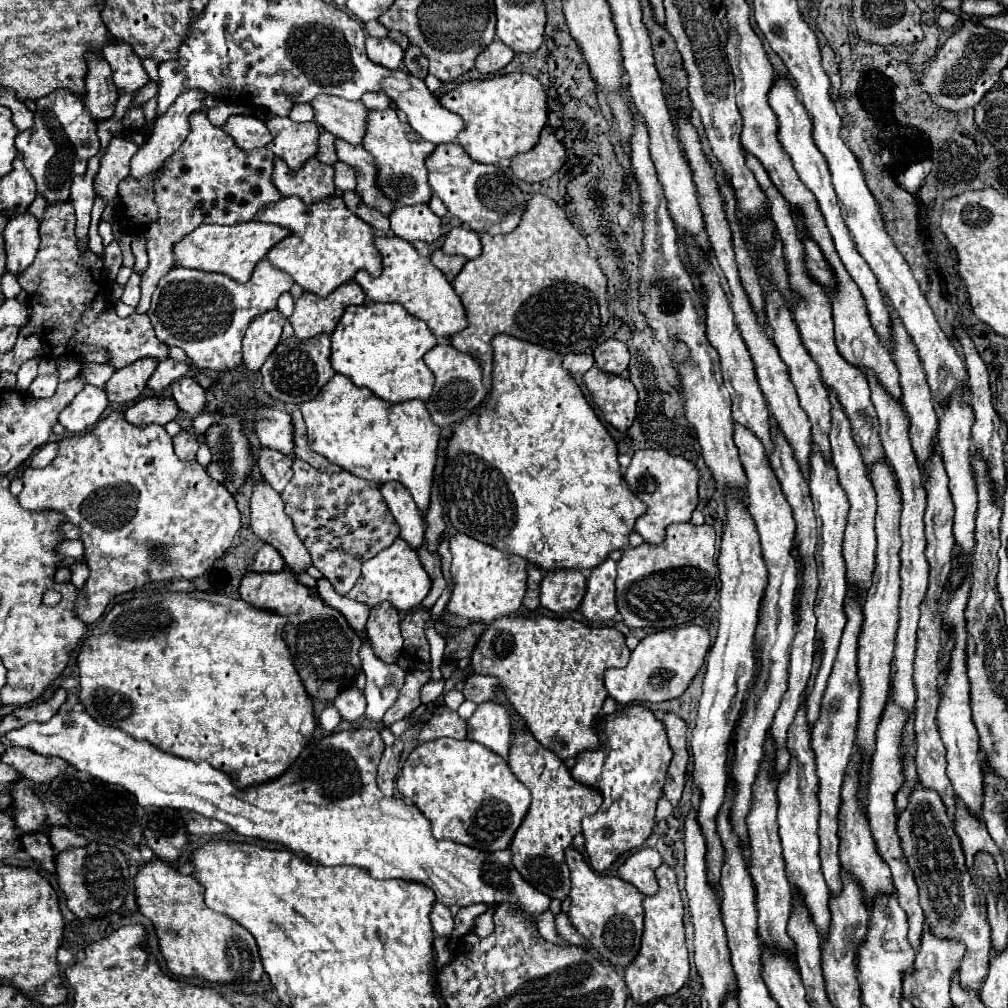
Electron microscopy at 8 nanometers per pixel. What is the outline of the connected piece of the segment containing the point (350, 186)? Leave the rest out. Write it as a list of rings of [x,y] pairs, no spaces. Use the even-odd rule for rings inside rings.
[[[336,163],[334,165],[336,169],[336,175],[334,175],[334,183],[336,183],[336,189],[340,191],[354,191],[356,189],[356,175],[354,175],[354,169],[346,163]]]

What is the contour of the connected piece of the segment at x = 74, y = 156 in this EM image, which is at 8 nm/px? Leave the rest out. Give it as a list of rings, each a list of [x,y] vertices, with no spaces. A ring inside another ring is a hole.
[[[54,91],[42,99],[38,99],[36,105],[38,105],[38,109],[34,113],[34,125],[16,137],[16,147],[18,147],[18,153],[20,153],[26,169],[30,171],[30,175],[36,181],[38,193],[44,195],[48,205],[68,201],[72,179],[78,175],[84,175],[86,167],[88,167],[88,159],[100,151],[100,141],[96,135],[96,123],[86,113],[84,101],[70,91]]]

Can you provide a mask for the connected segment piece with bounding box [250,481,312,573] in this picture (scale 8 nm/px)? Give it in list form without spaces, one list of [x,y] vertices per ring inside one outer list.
[[[260,481],[254,487],[250,507],[252,507],[252,531],[282,555],[282,559],[284,559],[284,563],[290,571],[304,573],[312,565],[312,559],[310,559],[308,549],[304,547],[304,543],[298,539],[298,535],[294,531],[294,525],[292,525],[292,519],[284,513],[284,503],[282,503],[280,495],[270,485]]]

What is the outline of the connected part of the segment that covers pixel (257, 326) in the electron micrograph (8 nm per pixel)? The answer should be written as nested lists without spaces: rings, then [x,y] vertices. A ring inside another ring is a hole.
[[[278,309],[262,313],[260,317],[254,319],[254,323],[250,323],[242,339],[244,365],[250,371],[260,371],[264,361],[270,357],[274,347],[280,343],[284,323],[286,319]]]

